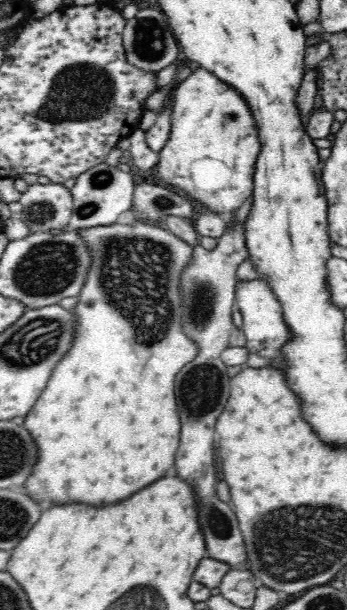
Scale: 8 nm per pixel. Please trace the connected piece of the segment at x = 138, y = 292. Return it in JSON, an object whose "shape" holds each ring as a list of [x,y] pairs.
{"shape":[[[145,222],[114,223],[109,226],[95,226],[78,229],[77,231],[83,242],[88,246],[91,262],[86,276],[87,280],[83,284],[81,294],[78,295],[77,305],[73,308],[74,315],[77,316],[73,346],[65,354],[65,358],[61,358],[57,368],[53,370],[51,380],[49,380],[47,388],[43,390],[41,398],[35,402],[33,410],[29,410],[29,414],[25,416],[24,428],[27,428],[33,434],[35,442],[39,446],[39,462],[37,462],[33,474],[29,476],[29,480],[25,484],[25,494],[29,495],[31,499],[35,499],[39,504],[48,498],[52,504],[53,502],[57,504],[57,502],[73,500],[73,502],[93,504],[93,506],[105,506],[105,504],[113,504],[113,502],[129,498],[133,492],[141,490],[143,486],[151,484],[151,482],[155,482],[157,478],[165,476],[167,470],[173,466],[173,454],[177,454],[179,434],[181,434],[181,420],[179,420],[179,412],[177,412],[173,382],[175,382],[177,372],[199,354],[199,345],[183,333],[183,325],[181,325],[183,324],[181,274],[187,268],[187,264],[193,260],[193,247],[173,232],[160,227],[159,224],[146,224]]]}

